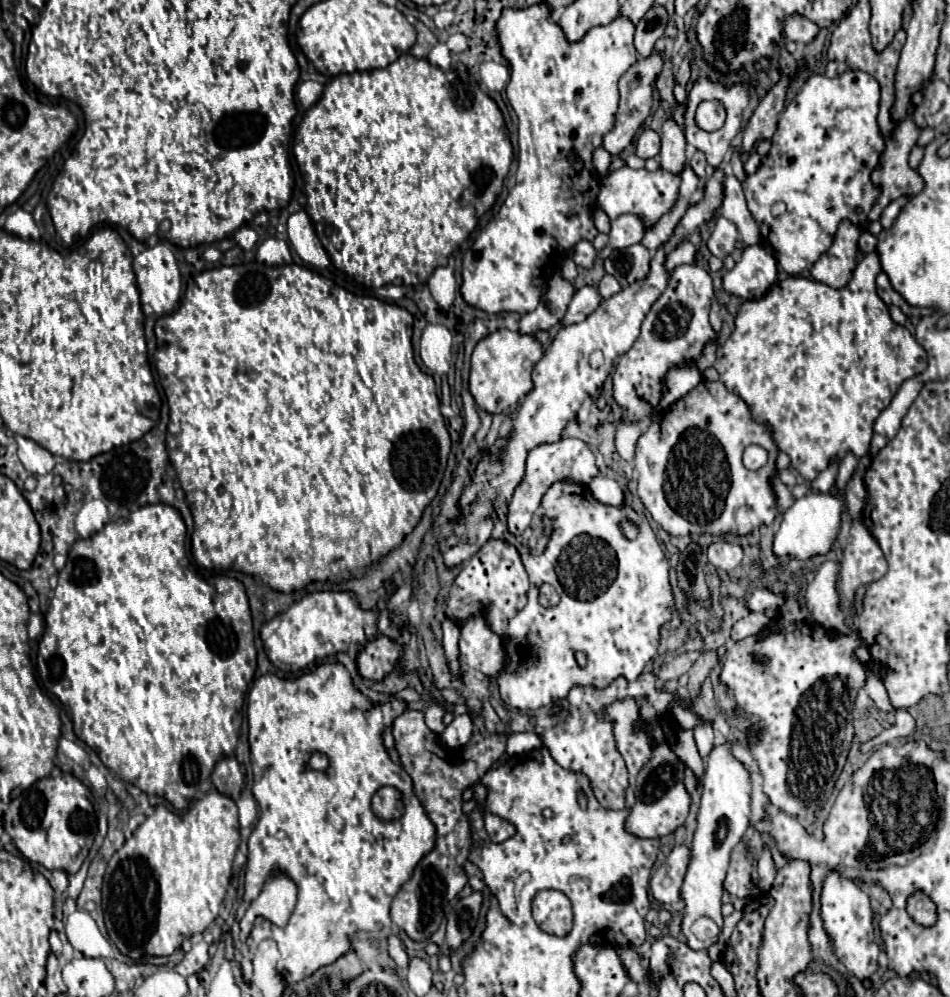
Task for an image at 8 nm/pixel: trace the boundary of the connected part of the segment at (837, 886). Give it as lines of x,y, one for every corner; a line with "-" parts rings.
829,873
821,891
821,919
823,929
831,939
833,953
847,967
847,971
861,981
873,975
877,971
879,945
873,933
873,911
869,907
867,893
863,893
853,879
841,877
841,873

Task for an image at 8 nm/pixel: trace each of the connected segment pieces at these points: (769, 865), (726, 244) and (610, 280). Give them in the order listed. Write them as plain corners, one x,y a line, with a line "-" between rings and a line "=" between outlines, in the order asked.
765,849
763,851
763,857
757,863
757,887
759,887
759,891
767,893
771,889
771,885
773,885
773,879
775,879
773,859
771,859
769,849
=
717,217
715,227
713,227
713,231
711,231
711,237
709,237
709,241
707,241
707,247
709,247
709,251
711,251
715,257
725,259
725,257
733,251
737,239
739,239
737,227
735,227
729,219
=
605,275
601,281
599,281
599,293
603,299
609,299
613,297
615,293
621,291
621,285
617,283
617,279
613,275

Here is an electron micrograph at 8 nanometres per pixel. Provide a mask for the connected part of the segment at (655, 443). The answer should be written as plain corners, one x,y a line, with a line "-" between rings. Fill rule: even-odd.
701,381
695,391
681,397
681,401
663,409
651,427
639,437
635,449
635,469
639,481
639,497
651,517
671,535
705,535
705,533
751,533
759,525
769,525
777,517
777,505
769,487
775,475
775,457
779,449
767,435
765,427
751,419
745,401
727,391
721,381
-
761,445
769,453
765,467
749,471
741,463
745,447

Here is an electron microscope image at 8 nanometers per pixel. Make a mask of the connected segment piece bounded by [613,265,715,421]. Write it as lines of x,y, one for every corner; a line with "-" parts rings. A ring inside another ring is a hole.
679,265
669,275
669,285
653,303
641,325
641,335
635,345
621,355
613,373
613,397
625,409
629,421
647,417
663,395
665,373
681,363
695,363
703,347
715,339
709,325
709,309
713,301
713,281
699,265

